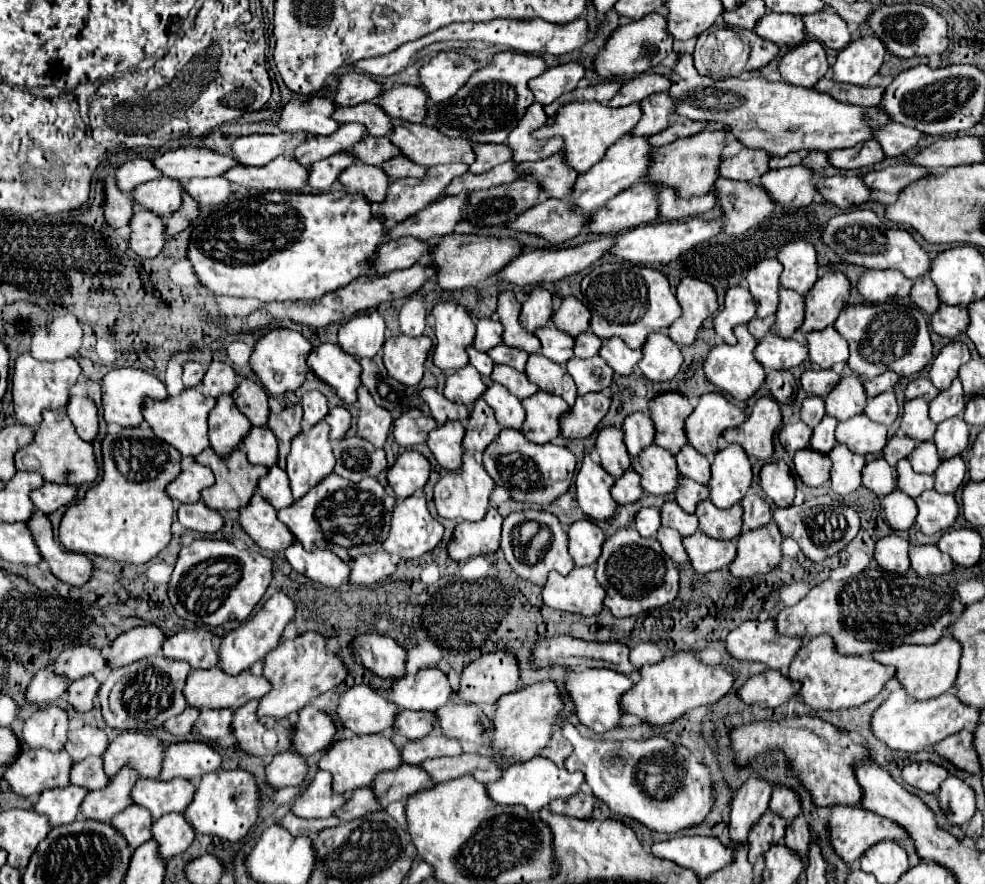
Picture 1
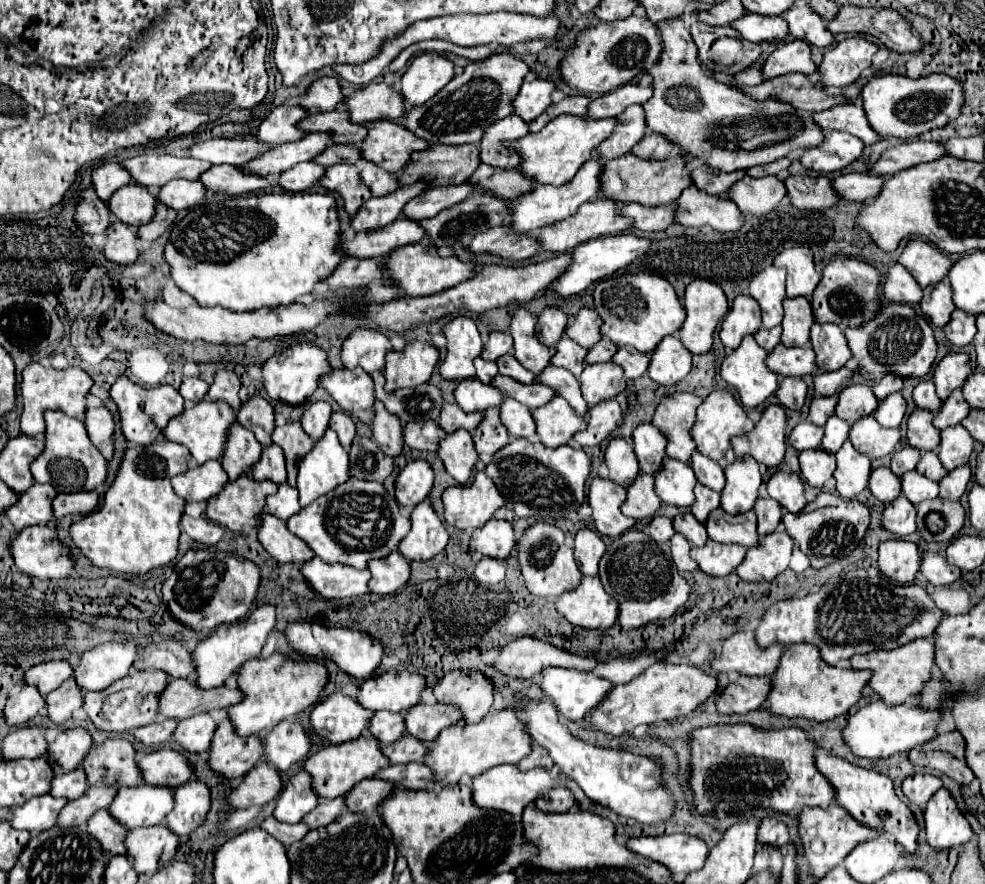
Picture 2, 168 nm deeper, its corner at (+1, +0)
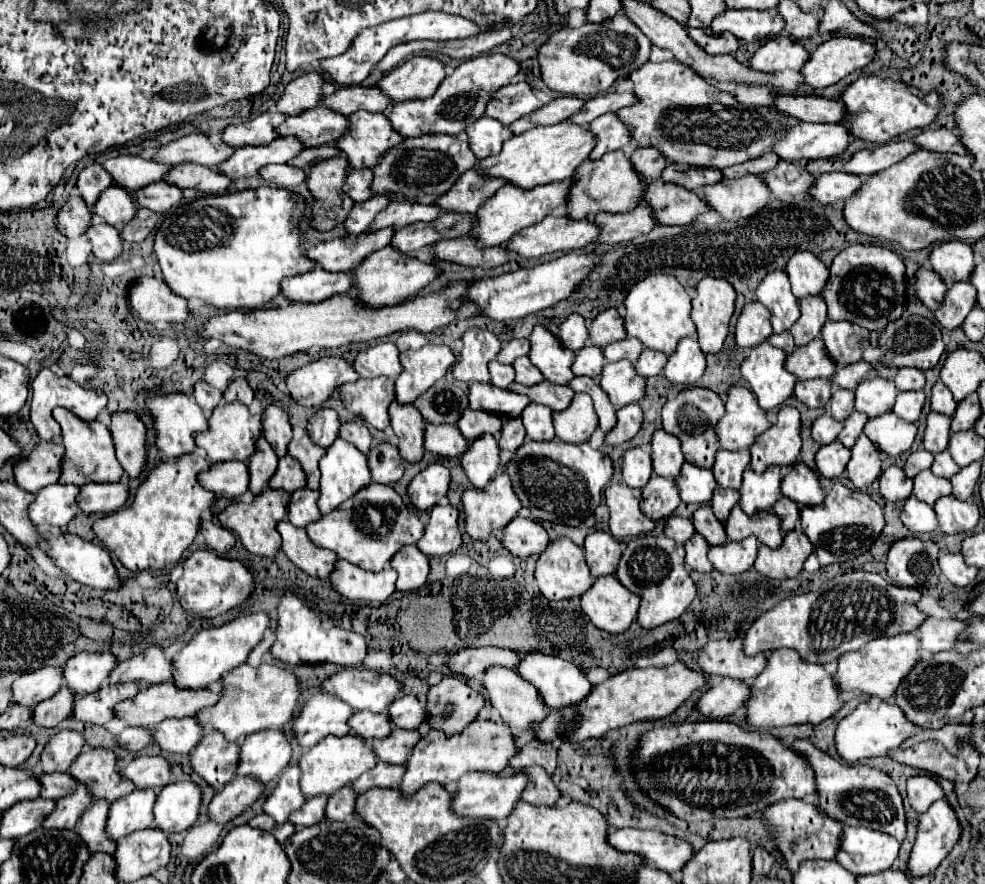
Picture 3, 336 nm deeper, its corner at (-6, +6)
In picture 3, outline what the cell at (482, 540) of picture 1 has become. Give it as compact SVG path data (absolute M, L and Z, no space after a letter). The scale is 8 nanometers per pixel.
M518 515L514 517L514 521L510 521L510 525L506 525L502 543L512 555L530 557L546 551L546 547L550 545L550 535L542 527L542 523Z

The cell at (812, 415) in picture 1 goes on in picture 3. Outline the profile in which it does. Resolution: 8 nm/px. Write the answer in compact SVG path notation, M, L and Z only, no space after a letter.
M838 389L834 391L832 399L830 399L830 413L834 419L844 421L852 411L854 411L854 391L848 389Z

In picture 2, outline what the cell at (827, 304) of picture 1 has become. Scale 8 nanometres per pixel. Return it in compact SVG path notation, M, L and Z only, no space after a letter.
M839 257L831 261L823 269L823 277L811 295L813 317L817 323L835 323L835 325L855 325L865 323L875 311L881 307L881 297L877 295L877 287L881 281L881 273L867 265L861 259Z

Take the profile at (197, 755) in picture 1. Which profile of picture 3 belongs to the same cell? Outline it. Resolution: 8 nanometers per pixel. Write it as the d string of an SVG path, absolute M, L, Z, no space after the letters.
M136 757L118 773L122 779L132 781L136 789L160 789L170 783L170 765L162 757Z

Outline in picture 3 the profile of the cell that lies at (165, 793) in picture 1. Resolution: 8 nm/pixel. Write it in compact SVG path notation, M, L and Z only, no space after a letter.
M136 789L122 797L122 801L114 801L108 811L106 837L110 837L110 841L118 841L124 835L150 827L154 797L156 791L152 789Z

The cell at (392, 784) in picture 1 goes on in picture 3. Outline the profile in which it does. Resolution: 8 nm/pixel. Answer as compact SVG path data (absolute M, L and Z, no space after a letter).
M342 787L338 793L332 793L326 803L326 819L330 821L344 821L348 815L354 813L354 797L358 793L352 787Z

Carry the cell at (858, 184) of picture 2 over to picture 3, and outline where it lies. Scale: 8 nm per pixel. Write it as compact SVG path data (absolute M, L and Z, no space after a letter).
M824 173L808 189L812 201L820 205L832 205L836 201L846 201L854 189L862 185L862 179L850 173Z

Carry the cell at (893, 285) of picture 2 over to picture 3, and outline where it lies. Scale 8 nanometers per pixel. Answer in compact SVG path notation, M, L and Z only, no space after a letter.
M920 267L920 271L916 273L916 297L928 309L932 309L932 311L938 309L938 305L942 303L946 291L948 291L946 283L942 281L942 277L934 269Z

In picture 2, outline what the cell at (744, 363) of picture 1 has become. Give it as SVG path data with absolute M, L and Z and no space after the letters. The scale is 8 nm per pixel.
M745 335L741 345L721 363L721 379L733 385L747 407L757 407L779 385L779 377L765 365L767 351L759 347L753 335Z

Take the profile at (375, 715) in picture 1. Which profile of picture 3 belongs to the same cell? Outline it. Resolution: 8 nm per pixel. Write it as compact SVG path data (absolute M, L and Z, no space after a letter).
M324 693L310 697L294 719L294 735L300 747L314 747L328 735L348 735L346 719L350 713L350 705L342 705L338 697L326 697Z

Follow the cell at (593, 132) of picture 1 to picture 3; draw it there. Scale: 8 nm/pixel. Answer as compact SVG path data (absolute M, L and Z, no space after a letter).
M568 121L550 125L550 127L540 125L538 129L530 129L526 133L506 139L498 155L478 159L474 169L482 177L490 177L490 179L498 177L520 189L532 189L552 181L570 179L576 167L588 159L588 153L592 151L592 147L594 147L594 139L590 137L590 133L586 133L586 127L570 125Z

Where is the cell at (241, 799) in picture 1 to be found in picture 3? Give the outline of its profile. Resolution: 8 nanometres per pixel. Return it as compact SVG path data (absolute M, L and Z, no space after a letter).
M168 783L160 789L154 805L154 827L164 833L190 829L200 815L200 789L190 783Z

